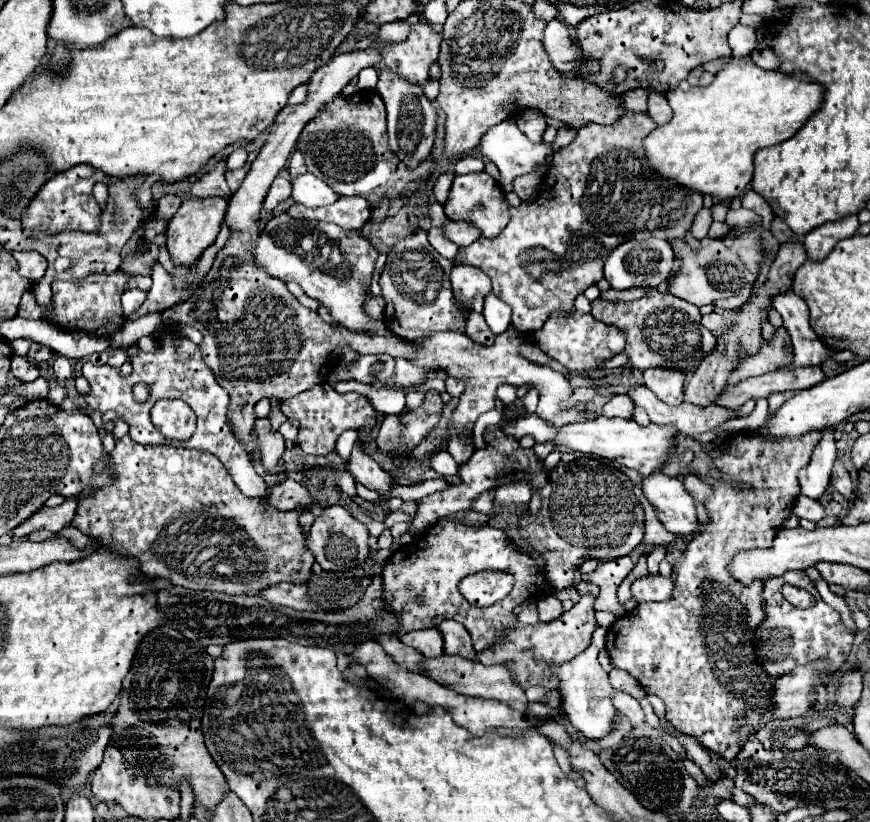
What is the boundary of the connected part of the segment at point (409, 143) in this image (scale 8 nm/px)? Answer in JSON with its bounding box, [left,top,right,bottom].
[375,72,437,168]

